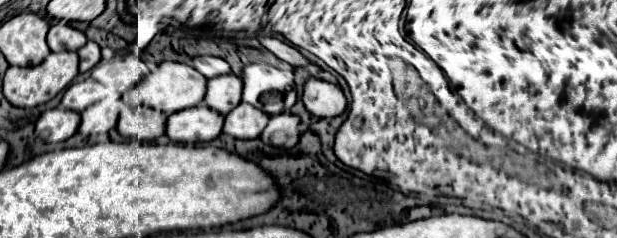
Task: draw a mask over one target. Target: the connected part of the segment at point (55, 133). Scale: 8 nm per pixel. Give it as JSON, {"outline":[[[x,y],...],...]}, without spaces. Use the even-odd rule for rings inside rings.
{"outline":[[[59,107],[49,109],[39,117],[35,125],[35,135],[45,143],[59,143],[75,135],[75,131],[79,129],[79,121],[81,117],[75,111]]]}

